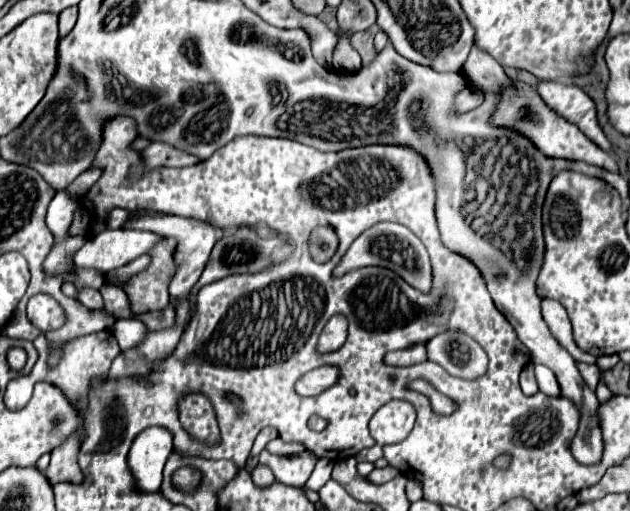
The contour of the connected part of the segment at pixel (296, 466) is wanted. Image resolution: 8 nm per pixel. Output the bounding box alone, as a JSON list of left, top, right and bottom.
[260,449,318,487]

